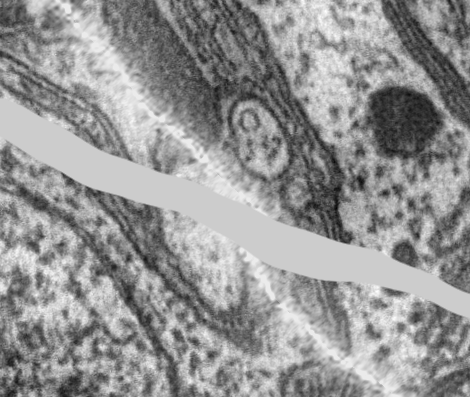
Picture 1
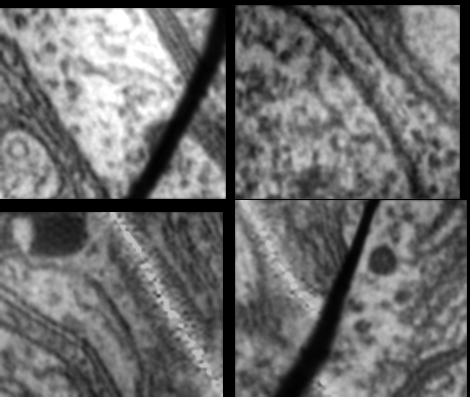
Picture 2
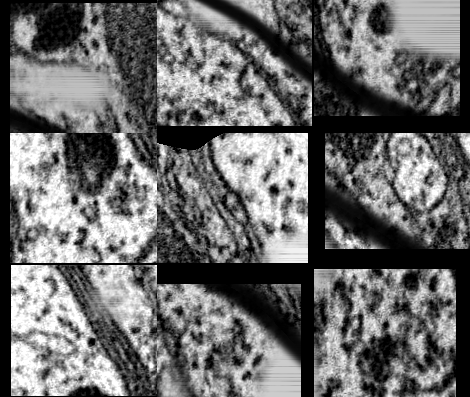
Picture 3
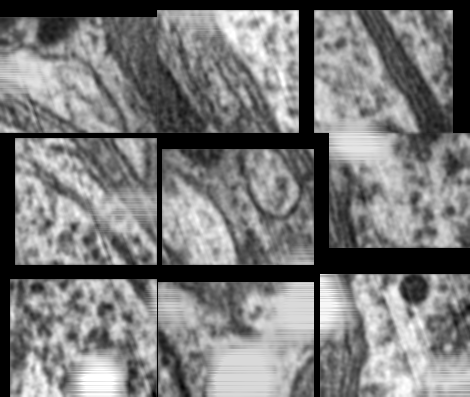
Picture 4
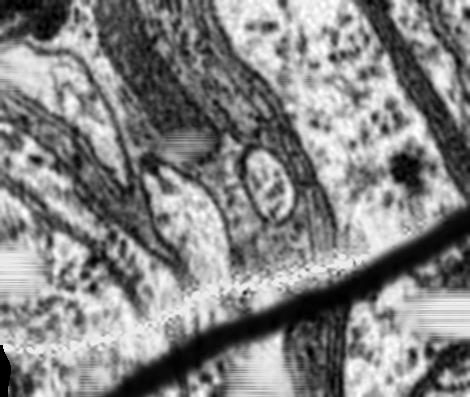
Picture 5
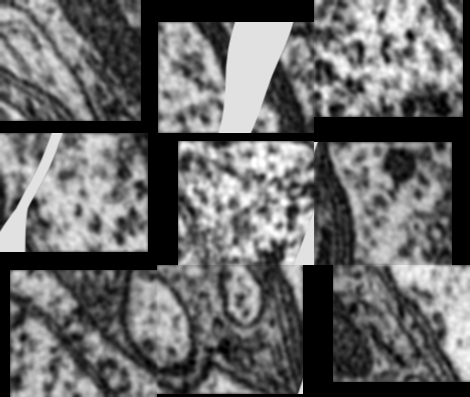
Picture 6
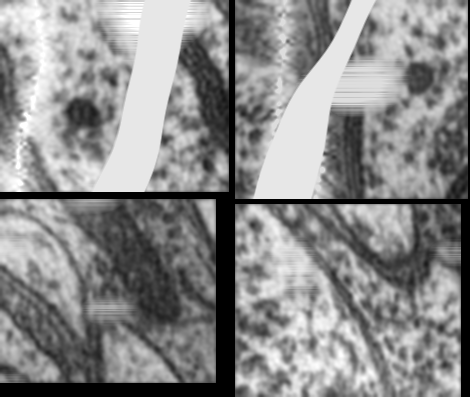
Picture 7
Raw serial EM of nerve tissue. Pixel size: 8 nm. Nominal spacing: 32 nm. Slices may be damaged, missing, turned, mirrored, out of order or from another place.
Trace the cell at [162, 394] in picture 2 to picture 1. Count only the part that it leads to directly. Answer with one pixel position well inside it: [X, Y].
[192, 232]

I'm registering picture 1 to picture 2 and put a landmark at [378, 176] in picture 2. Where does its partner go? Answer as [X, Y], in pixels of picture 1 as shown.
[139, 378]

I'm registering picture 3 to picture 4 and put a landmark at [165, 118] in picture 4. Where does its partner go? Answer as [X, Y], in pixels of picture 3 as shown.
[161, 258]

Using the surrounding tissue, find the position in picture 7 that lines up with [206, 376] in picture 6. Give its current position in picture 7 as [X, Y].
[429, 275]

